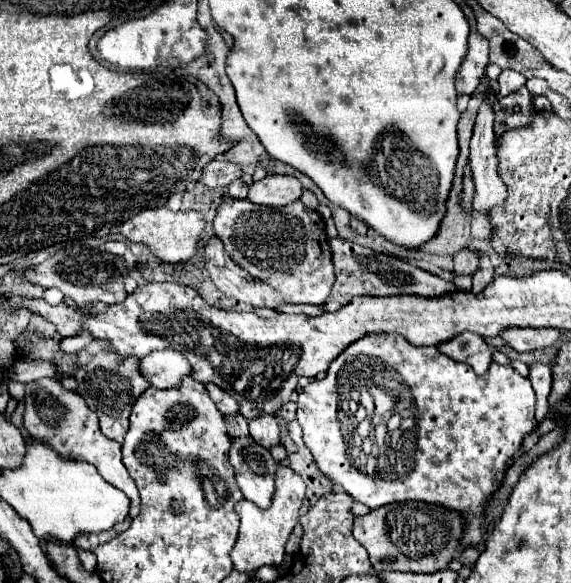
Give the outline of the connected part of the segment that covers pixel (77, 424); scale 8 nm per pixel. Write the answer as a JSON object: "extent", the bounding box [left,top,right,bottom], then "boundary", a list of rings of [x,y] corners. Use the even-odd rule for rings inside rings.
{"extent":[24,378,140,518],"boundary":[[[40,378],[26,384],[26,412],[24,412],[24,426],[32,438],[46,442],[60,458],[76,458],[78,462],[90,462],[98,468],[102,478],[110,484],[120,488],[130,498],[130,514],[134,518],[140,512],[140,496],[136,490],[134,480],[130,478],[126,466],[122,464],[120,444],[108,440],[98,426],[98,416],[90,410],[84,398],[78,392],[66,390],[56,378]]]}

